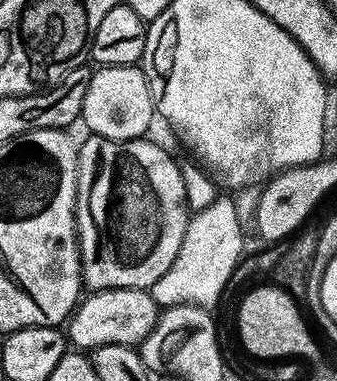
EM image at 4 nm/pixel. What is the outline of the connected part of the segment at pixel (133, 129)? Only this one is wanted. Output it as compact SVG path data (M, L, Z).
M99 66L90 76L88 93L84 93L81 122L99 140L141 139L147 134L150 122L155 122L154 102L148 89L146 75L141 66Z

